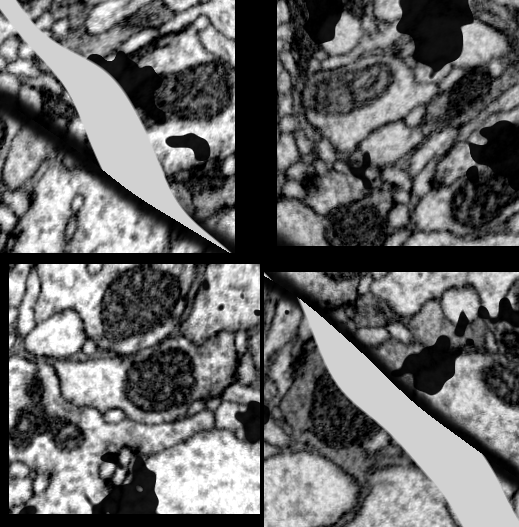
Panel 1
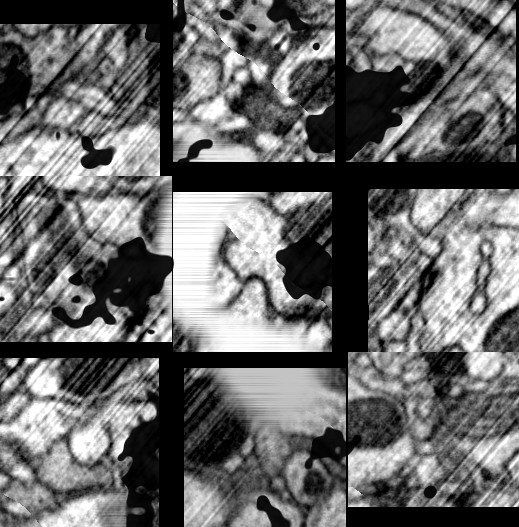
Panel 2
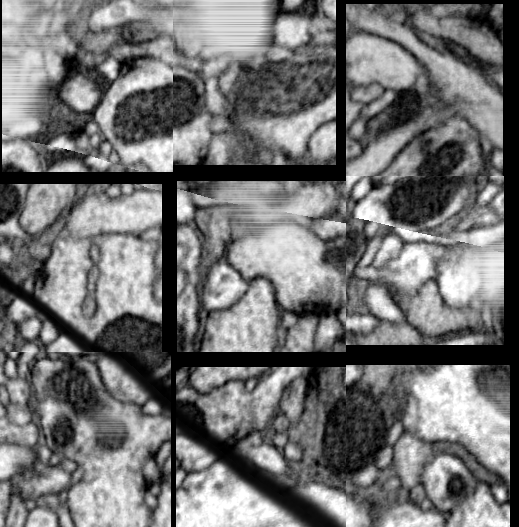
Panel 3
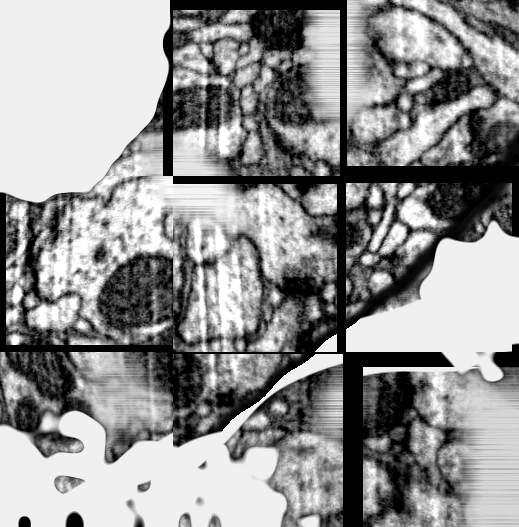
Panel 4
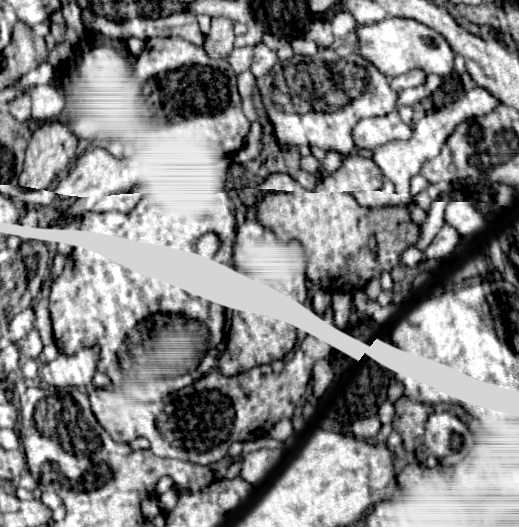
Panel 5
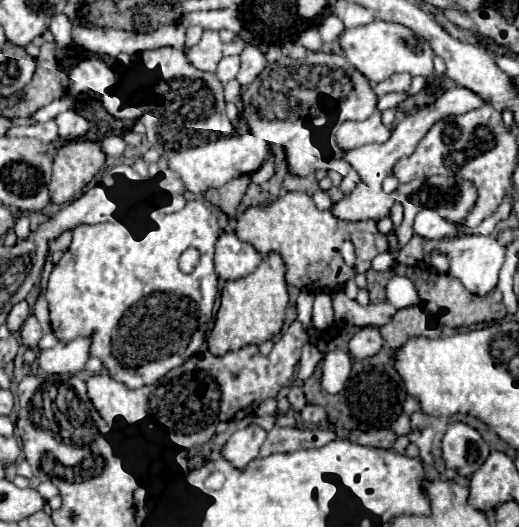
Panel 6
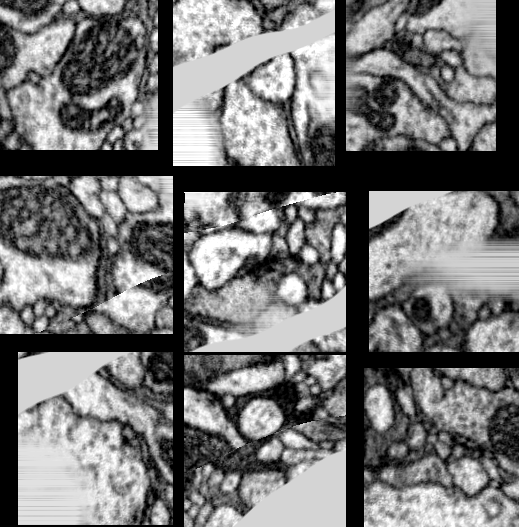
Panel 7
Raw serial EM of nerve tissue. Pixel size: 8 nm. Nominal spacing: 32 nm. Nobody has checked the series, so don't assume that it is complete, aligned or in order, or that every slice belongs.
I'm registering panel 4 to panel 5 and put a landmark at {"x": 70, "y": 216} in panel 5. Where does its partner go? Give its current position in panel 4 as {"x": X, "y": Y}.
{"x": 54, "y": 206}

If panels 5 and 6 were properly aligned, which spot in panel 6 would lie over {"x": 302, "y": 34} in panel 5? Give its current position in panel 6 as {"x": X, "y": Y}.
{"x": 292, "y": 40}

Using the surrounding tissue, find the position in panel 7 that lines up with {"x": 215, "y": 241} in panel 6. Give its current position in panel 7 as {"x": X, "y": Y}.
{"x": 291, "y": 63}

